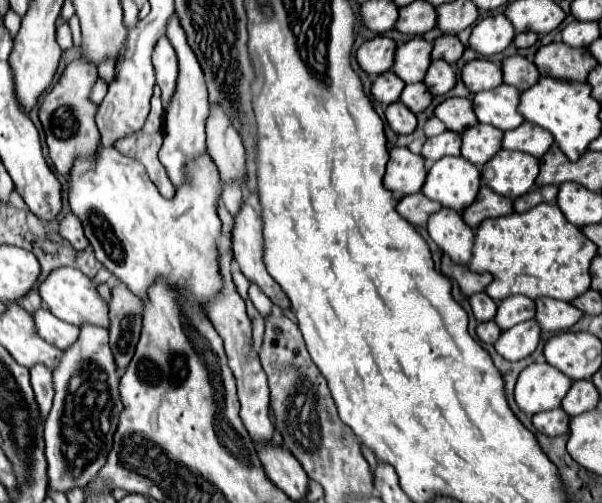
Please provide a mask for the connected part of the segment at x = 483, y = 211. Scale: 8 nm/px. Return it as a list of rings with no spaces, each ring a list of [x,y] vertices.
[[[483,185],[475,203],[463,211],[463,219],[465,223],[469,223],[469,227],[477,229],[485,219],[503,217],[511,213],[513,213],[513,201],[503,195],[497,195],[495,191]]]

